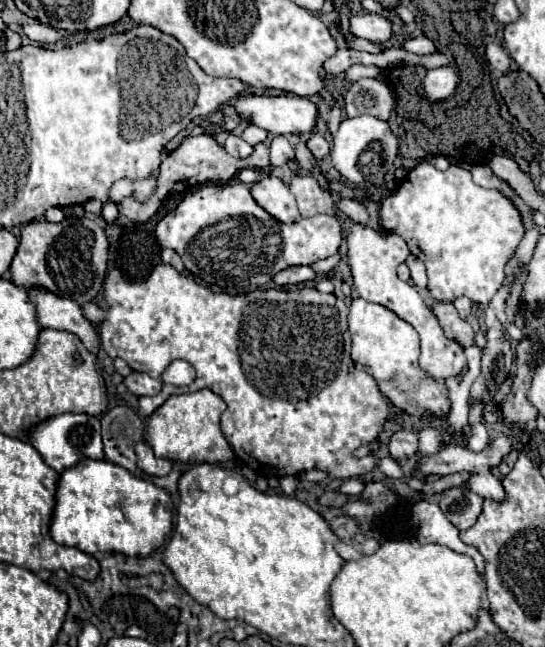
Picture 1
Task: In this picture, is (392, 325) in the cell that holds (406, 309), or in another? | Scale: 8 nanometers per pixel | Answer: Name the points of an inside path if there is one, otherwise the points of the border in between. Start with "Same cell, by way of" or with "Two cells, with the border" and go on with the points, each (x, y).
Two cells, with the border (375, 303), (390, 309), (395, 315), (404, 319), (409, 325), (412, 325), (412, 328), (419, 334), (419, 337)

